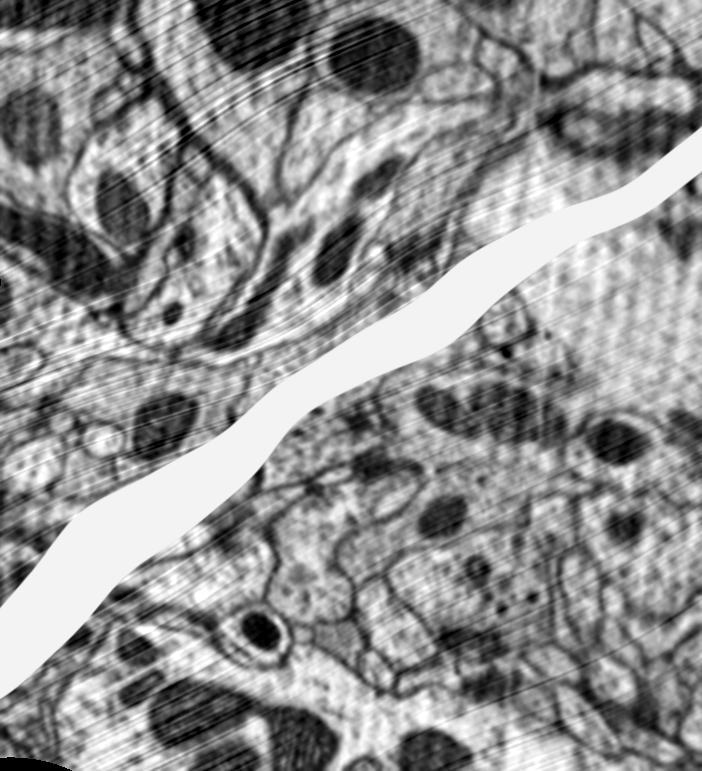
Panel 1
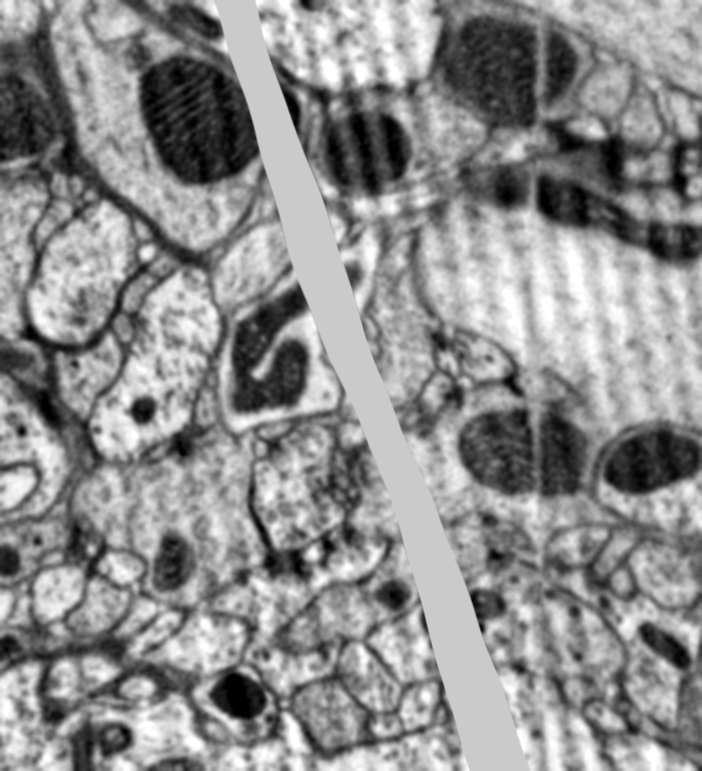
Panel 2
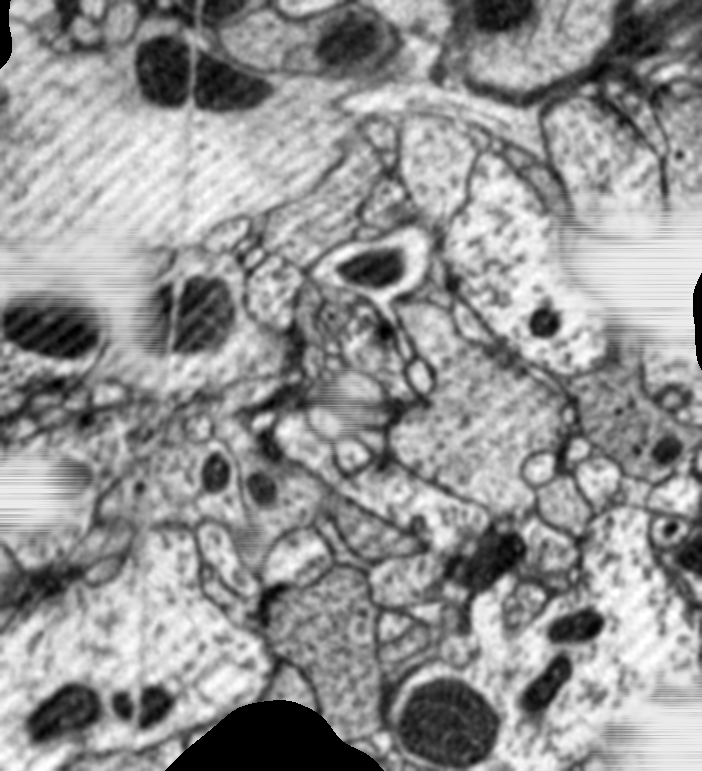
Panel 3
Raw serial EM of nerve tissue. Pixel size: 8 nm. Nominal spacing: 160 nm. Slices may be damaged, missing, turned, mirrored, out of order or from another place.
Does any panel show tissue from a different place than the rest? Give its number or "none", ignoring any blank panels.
none

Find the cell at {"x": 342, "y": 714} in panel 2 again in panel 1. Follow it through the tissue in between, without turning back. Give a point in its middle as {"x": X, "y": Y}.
{"x": 345, "y": 642}

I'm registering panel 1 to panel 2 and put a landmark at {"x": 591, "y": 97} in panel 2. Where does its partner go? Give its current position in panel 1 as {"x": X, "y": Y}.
{"x": 578, "y": 31}

